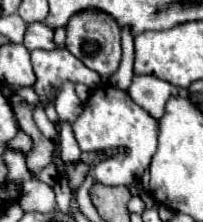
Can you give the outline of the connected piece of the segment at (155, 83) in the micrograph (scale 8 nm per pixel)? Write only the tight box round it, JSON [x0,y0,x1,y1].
[127,76,179,120]

